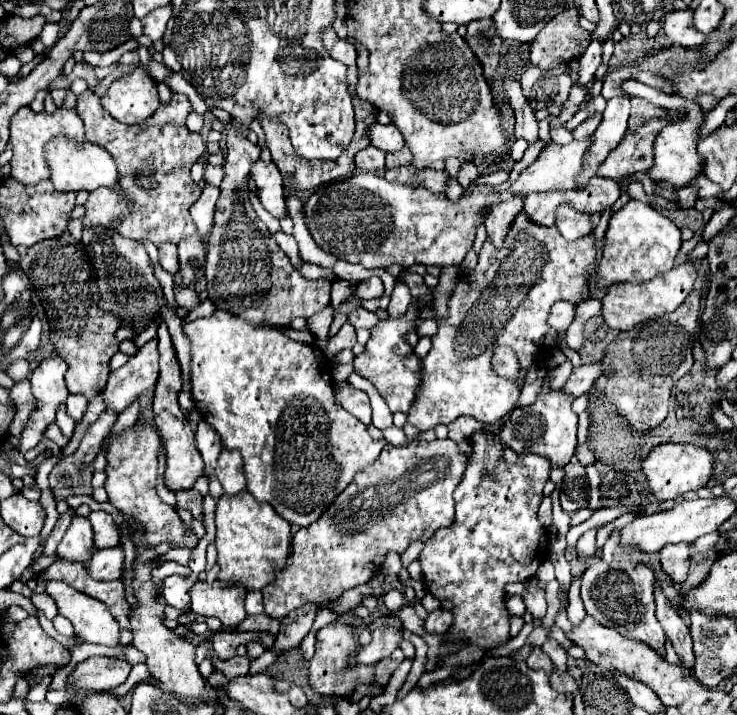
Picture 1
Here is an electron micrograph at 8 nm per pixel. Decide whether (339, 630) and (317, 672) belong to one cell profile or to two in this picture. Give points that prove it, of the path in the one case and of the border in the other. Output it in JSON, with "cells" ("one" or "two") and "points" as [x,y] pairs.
{"cells":"one","points":[[325,651]]}

